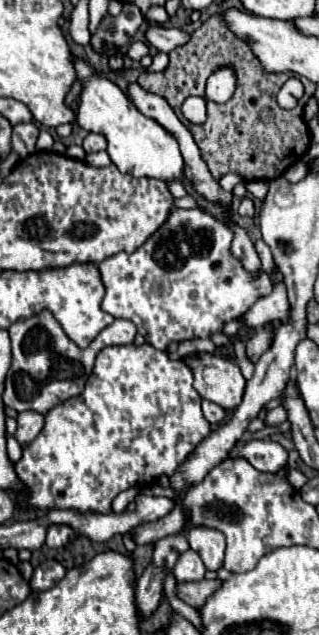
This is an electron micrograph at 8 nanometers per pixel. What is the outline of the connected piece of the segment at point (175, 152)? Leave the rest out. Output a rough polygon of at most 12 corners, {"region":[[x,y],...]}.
{"region":[[71,55],[77,123],[119,171],[183,179],[177,141],[121,87]]}

